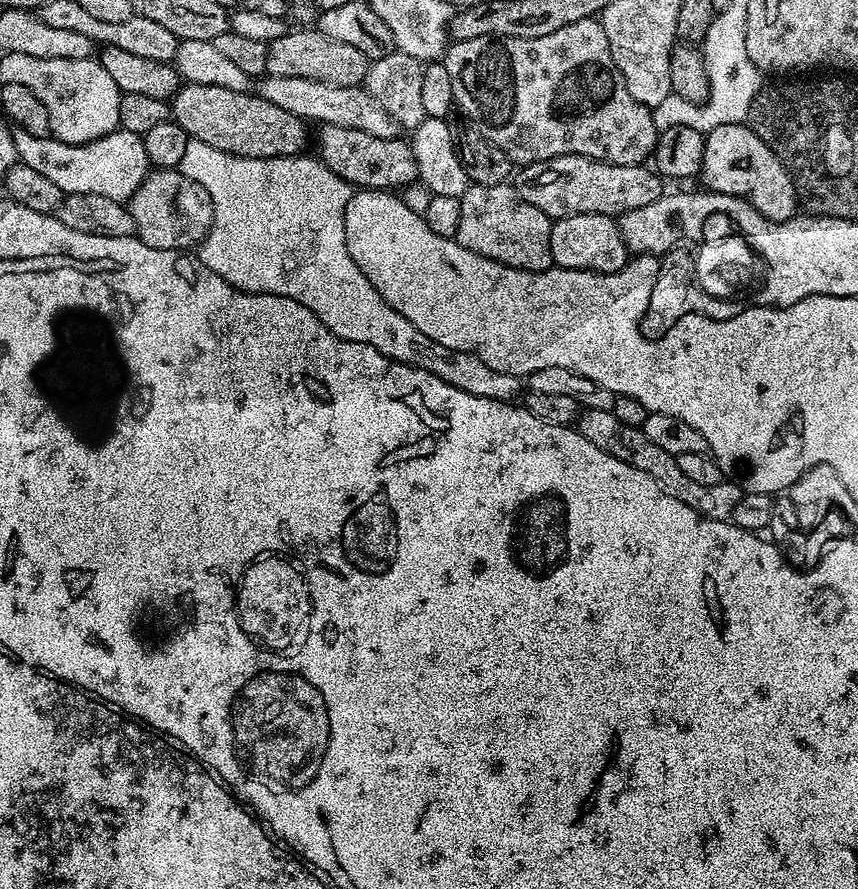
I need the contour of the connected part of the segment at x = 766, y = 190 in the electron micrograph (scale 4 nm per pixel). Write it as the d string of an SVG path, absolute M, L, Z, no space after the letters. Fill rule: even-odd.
M740 130L736 136L736 140L740 143L740 148L744 152L748 152L748 160L744 160L740 164L740 180L720 180L719 172L728 176L732 172L732 164L728 160L716 161L720 152L712 146L705 147L704 157L702 158L702 166L700 167L700 176L705 180L709 189L721 192L722 194L730 194L731 196L741 196L742 199L748 200L758 209L768 220L790 220L798 212L798 201L796 199L796 187L792 184L790 174L784 168L784 164L773 156L770 146L766 146L766 142L762 142L762 138L758 138L758 134L754 134L748 130Z

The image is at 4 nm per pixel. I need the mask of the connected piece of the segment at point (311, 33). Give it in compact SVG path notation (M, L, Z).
M300 26L297 32L285 30L282 38L274 38L274 42L267 45L267 75L282 78L310 78L314 82L326 82L351 88L359 88L367 81L370 63L368 56L346 42L326 38L326 34L322 34L319 27Z

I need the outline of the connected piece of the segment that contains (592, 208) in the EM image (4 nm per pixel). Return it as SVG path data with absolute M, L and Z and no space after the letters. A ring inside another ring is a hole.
M559 156L525 164L514 176L518 194L526 198L530 206L538 206L542 214L553 218L574 214L602 214L618 218L623 212L654 202L662 194L660 183L661 177L644 164L608 164L585 156Z

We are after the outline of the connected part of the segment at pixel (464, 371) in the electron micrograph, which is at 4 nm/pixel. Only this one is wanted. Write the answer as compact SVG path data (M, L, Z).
M188 139L186 154L182 154L178 171L186 178L198 181L206 194L210 194L214 206L212 225L198 246L200 261L242 292L265 292L302 302L302 306L314 313L338 338L374 346L378 354L386 354L386 358L426 370L442 378L442 382L458 386L458 390L466 390L466 394L515 401L521 395L521 377L502 374L502 370L490 370L482 358L462 350L450 350L450 346L442 346L442 342L426 338L414 322L402 318L402 314L398 314L398 310L390 307L378 290L374 290L366 274L358 270L354 258L350 258L350 250L346 246L344 211L354 195L353 185L338 178L338 174L331 172L315 155L308 155L242 158L214 150L214 146L206 146L206 142L201 140Z

